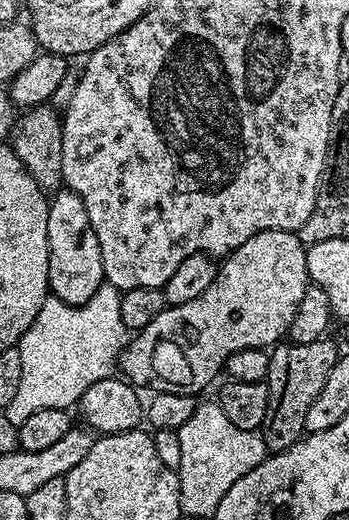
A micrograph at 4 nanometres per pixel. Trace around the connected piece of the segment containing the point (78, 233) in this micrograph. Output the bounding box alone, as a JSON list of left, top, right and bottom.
[49,189,105,307]

